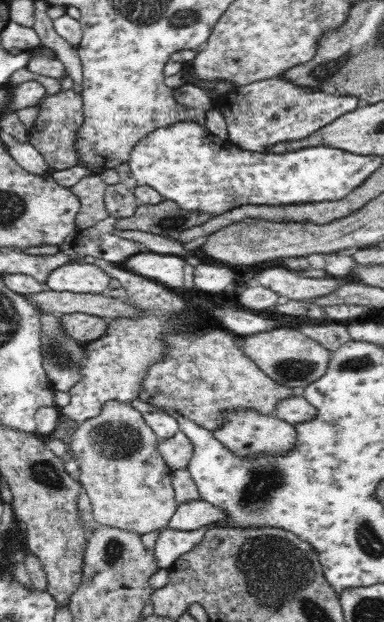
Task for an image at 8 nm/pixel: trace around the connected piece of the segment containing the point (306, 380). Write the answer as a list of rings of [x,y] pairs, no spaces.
[[[285,327],[257,335],[239,337],[239,345],[267,376],[291,388],[303,390],[327,373],[331,353],[322,344],[304,336],[297,328]]]

